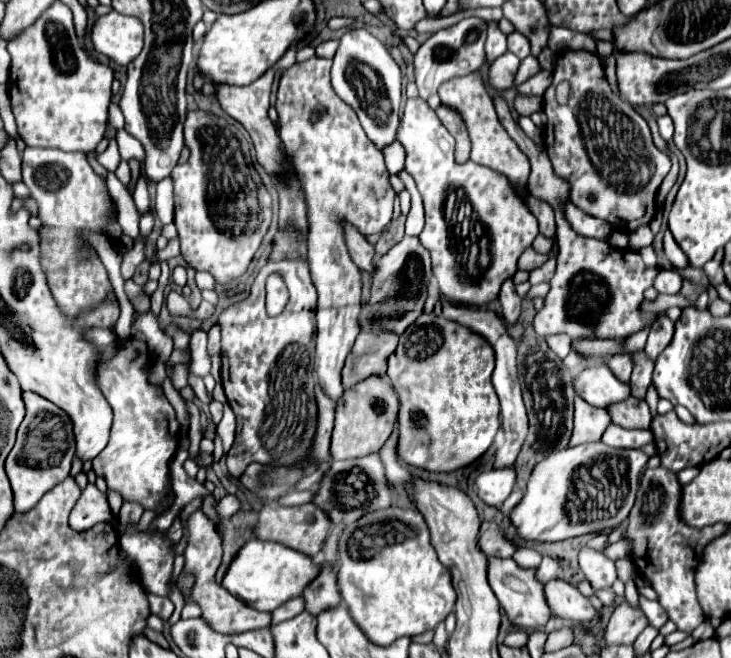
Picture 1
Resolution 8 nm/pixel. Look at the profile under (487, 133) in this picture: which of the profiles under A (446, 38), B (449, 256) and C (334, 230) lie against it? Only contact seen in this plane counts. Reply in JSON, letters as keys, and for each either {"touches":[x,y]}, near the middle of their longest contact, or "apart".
{"A":{"touches":[454,76]},"B":{"touches":[491,169]},"C":"apart"}

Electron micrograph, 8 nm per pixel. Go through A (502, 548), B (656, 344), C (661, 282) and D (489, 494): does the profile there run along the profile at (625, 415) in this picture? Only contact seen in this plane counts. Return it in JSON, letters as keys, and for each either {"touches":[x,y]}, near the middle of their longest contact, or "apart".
{"A":"apart","B":"apart","C":"apart","D":"apart"}

